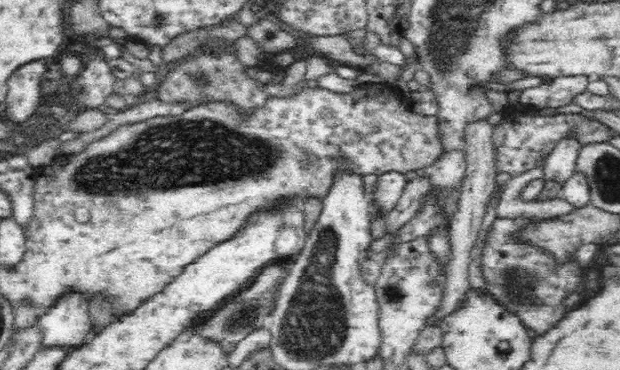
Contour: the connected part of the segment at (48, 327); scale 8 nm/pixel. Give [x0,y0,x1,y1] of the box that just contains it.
[37,290,92,346]

